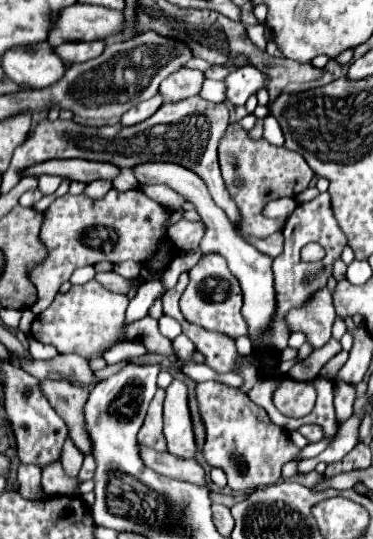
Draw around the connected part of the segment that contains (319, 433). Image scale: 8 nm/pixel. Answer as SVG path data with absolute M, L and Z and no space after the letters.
M303 425L299 427L299 433L309 441L309 443L315 443L315 441L321 441L323 439L323 429L319 425Z

